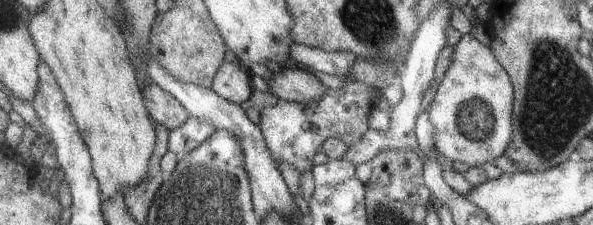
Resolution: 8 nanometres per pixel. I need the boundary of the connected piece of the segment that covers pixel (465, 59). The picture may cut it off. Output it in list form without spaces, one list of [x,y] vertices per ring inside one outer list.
[[[462,35],[452,46],[452,50],[452,60],[426,109],[433,126],[432,140],[434,140],[435,152],[450,162],[462,162],[469,167],[481,166],[484,162],[492,165],[496,158],[504,154],[512,134],[513,96],[510,78],[502,70],[502,66],[498,64],[490,49],[472,35]]]

